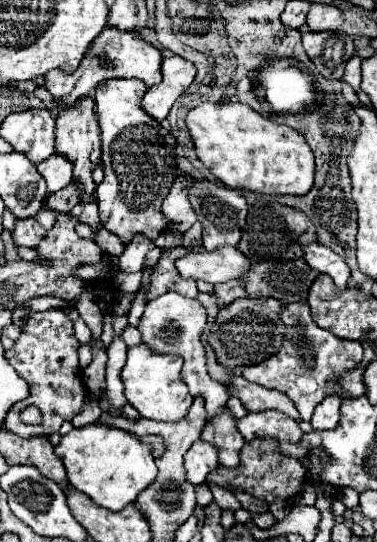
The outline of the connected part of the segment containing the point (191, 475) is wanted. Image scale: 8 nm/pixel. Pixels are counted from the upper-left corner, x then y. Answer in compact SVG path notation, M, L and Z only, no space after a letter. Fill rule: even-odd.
M196 441L184 457L186 481L192 485L206 483L206 475L218 467L218 449L206 441Z

